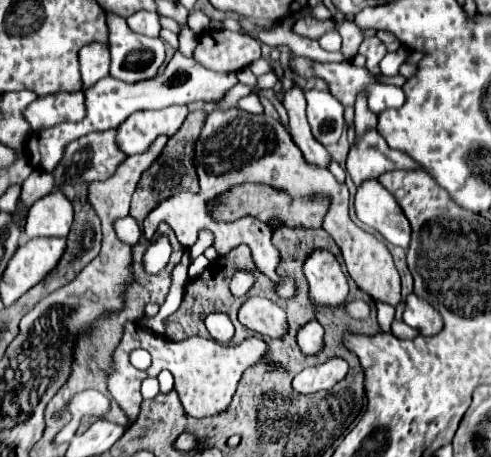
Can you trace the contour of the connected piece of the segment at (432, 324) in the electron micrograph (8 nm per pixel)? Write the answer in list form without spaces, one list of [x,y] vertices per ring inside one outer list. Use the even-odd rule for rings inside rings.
[[[414,293],[406,299],[406,309],[402,315],[404,323],[418,329],[422,335],[436,335],[442,329],[442,319],[438,311],[424,299],[416,297]]]

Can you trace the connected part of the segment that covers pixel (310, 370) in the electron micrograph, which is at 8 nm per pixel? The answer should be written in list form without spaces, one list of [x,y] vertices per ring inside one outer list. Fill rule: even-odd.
[[[330,359],[322,365],[308,367],[297,374],[292,381],[294,391],[300,394],[312,394],[319,391],[330,392],[332,387],[344,379],[348,371],[348,363],[344,359]]]

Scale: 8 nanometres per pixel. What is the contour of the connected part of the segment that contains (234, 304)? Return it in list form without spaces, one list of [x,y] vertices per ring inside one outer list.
[[[218,257],[216,261],[212,261],[212,265],[194,281],[188,283],[186,293],[184,293],[184,301],[180,305],[180,309],[176,313],[172,313],[170,317],[164,319],[164,327],[166,327],[166,337],[170,341],[184,341],[190,335],[208,335],[206,327],[204,327],[204,317],[212,311],[228,311],[236,333],[232,337],[232,343],[242,343],[244,339],[252,337],[250,329],[242,329],[242,323],[238,323],[238,309],[242,305],[242,297],[234,297],[228,289],[230,279],[236,271],[240,271],[240,265],[244,265],[244,271],[248,271],[250,267],[254,267],[252,259],[240,259],[240,261],[224,261],[224,257]]]

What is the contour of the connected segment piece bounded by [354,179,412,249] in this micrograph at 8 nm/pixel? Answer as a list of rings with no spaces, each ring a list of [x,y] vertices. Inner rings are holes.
[[[378,179],[364,181],[356,193],[356,215],[358,219],[382,233],[382,237],[402,249],[408,249],[410,243],[410,223],[400,211],[394,195],[390,195],[384,187],[380,187]]]

